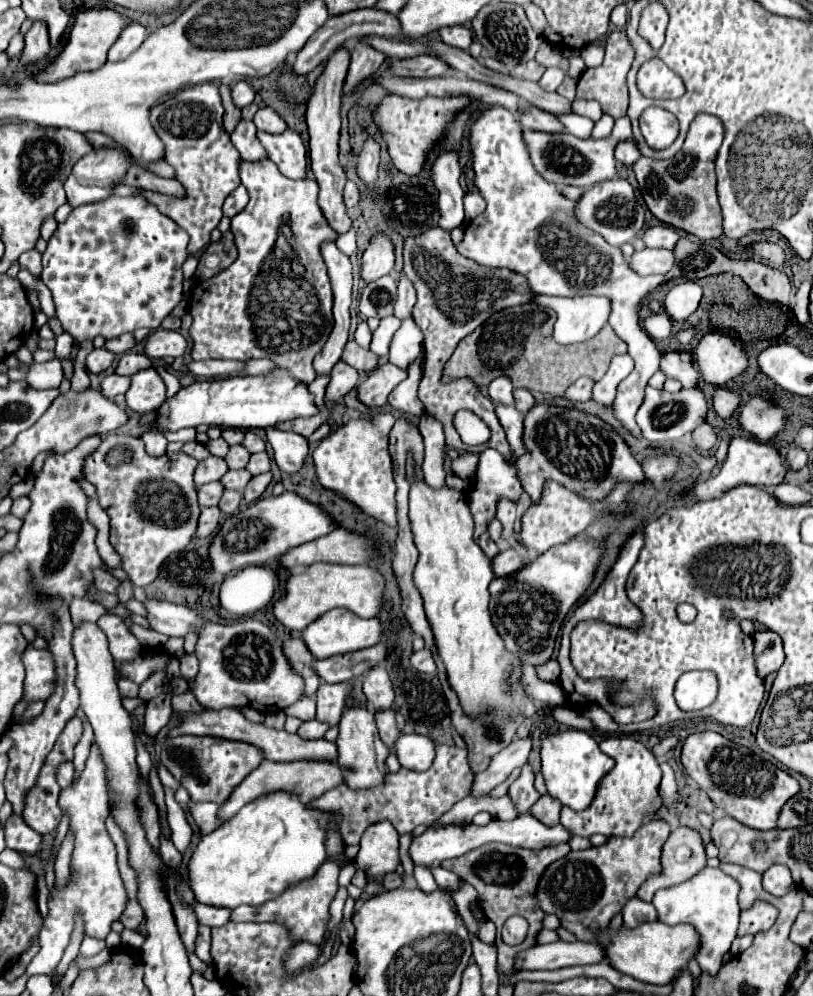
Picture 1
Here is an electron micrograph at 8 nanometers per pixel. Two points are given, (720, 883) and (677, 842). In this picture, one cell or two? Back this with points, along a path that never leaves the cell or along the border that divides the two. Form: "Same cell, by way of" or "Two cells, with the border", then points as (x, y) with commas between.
Two cells, with the border (651, 902), (657, 890), (677, 886), (677, 884), (689, 880), (691, 876), (697, 875), (697, 872), (700, 872), (703, 868), (708, 867)

